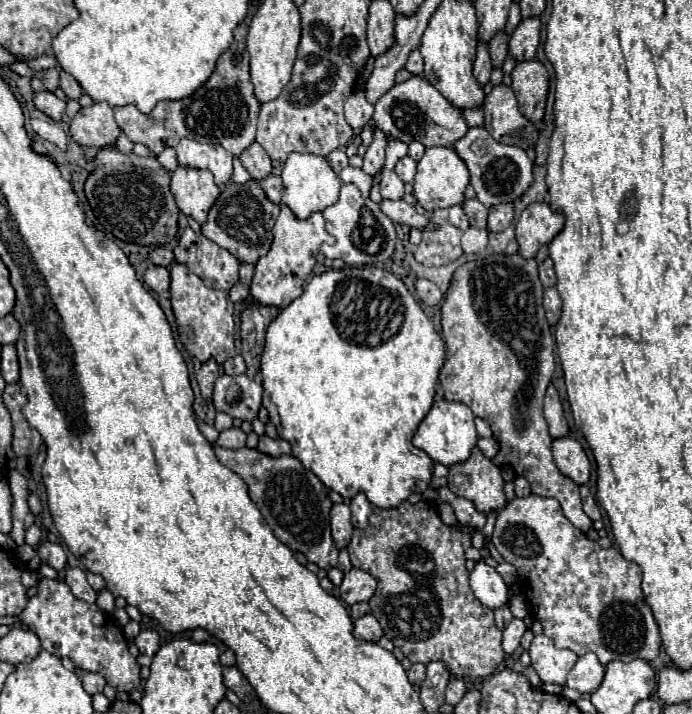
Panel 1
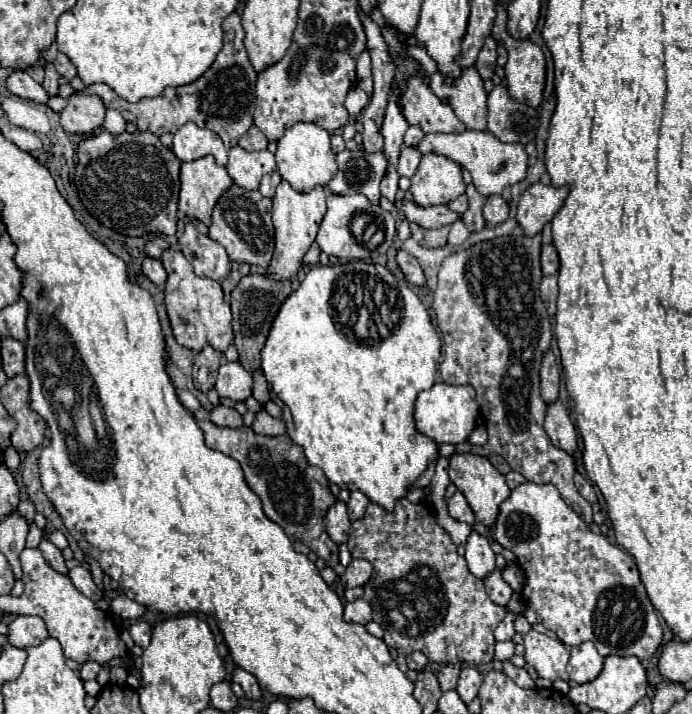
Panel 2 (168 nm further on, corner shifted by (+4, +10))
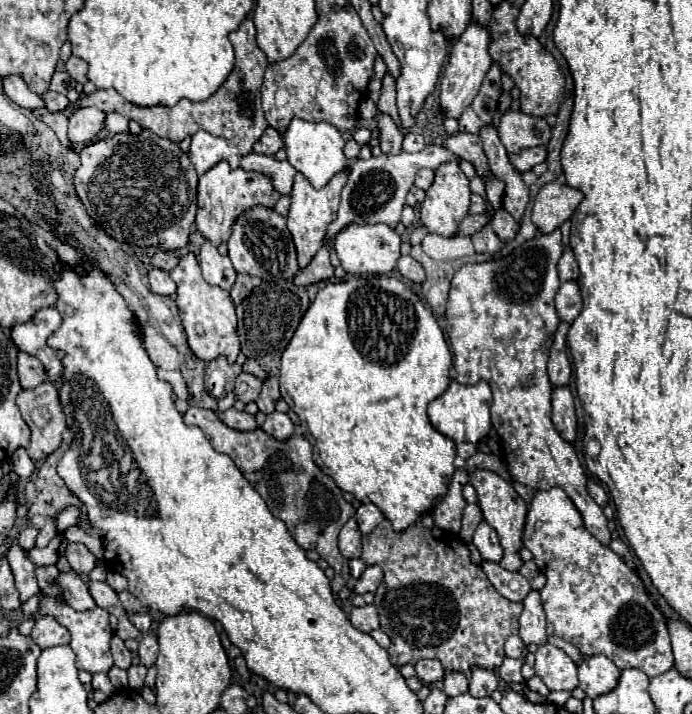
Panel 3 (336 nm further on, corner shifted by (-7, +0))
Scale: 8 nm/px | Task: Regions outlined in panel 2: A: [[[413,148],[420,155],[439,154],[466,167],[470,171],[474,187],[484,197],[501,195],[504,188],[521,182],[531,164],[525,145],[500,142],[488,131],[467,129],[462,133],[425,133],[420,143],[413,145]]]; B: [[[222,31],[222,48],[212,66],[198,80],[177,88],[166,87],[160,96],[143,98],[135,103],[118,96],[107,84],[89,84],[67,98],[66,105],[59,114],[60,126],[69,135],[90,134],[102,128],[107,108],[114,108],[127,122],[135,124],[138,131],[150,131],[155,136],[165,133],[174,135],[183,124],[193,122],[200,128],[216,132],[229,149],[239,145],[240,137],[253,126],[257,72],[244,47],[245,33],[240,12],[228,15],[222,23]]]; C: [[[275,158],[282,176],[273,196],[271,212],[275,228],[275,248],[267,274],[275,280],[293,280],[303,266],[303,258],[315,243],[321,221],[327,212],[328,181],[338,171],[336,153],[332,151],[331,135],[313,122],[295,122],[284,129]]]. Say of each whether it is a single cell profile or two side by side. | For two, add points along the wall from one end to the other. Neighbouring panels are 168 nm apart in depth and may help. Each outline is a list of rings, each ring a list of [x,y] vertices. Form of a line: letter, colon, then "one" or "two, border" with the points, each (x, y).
A: one
B: two, border (76, 93), (96, 94), (106, 109)
C: two, border (282, 179), (285, 179), (298, 191), (302, 192), (317, 184), (325, 188)

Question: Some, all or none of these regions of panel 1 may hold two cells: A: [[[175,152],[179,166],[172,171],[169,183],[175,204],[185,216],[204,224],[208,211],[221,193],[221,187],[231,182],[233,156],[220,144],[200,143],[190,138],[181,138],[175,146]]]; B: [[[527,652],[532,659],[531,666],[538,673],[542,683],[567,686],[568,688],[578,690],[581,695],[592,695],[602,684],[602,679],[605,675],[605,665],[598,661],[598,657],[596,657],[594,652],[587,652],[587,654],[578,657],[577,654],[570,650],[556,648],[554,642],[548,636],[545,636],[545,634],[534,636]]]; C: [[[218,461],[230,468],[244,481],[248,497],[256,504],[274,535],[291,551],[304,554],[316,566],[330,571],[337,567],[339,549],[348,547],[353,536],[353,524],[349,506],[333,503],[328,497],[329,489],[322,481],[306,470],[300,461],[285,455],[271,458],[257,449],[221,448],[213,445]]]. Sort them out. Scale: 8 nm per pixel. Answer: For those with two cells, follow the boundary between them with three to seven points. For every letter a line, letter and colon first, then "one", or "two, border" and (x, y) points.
A: two, border (179, 165), (206, 169), (211, 174), (213, 181), (220, 187)
B: two, border (579, 657), (569, 670), (565, 685)
C: two, border (333, 503), (329, 509), (330, 535), (338, 549)

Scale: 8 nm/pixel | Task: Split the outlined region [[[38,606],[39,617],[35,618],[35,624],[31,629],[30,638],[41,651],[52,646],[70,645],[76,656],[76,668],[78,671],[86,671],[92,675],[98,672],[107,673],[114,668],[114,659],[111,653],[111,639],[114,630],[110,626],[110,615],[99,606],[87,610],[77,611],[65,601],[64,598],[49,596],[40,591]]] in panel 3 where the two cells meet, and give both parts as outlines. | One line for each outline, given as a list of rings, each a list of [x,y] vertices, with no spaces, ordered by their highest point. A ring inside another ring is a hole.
[[[40,591],[38,613],[40,616],[52,616],[61,626],[67,628],[71,635],[70,648],[76,656],[76,668],[78,671],[86,671],[92,675],[98,672],[107,673],[114,668],[114,659],[111,653],[111,639],[114,630],[110,626],[110,615],[99,606],[87,610],[77,611],[65,601],[64,598],[49,596]]]
[[[39,616],[31,629],[30,638],[41,651],[52,646],[70,645],[71,635],[67,628],[61,626],[52,616]]]

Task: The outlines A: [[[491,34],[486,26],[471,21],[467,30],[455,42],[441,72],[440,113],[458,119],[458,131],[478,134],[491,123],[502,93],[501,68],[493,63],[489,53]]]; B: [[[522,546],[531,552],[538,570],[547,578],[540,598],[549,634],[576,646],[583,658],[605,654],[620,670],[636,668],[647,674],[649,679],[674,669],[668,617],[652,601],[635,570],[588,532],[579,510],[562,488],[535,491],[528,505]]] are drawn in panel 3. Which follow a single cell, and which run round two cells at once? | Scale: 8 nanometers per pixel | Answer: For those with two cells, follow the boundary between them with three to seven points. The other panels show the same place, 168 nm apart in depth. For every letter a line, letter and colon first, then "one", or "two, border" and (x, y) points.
A: two, border (492, 62), (474, 98), (459, 115), (458, 119)
B: one

